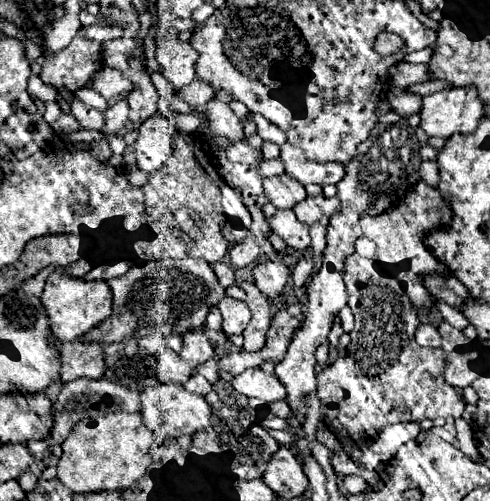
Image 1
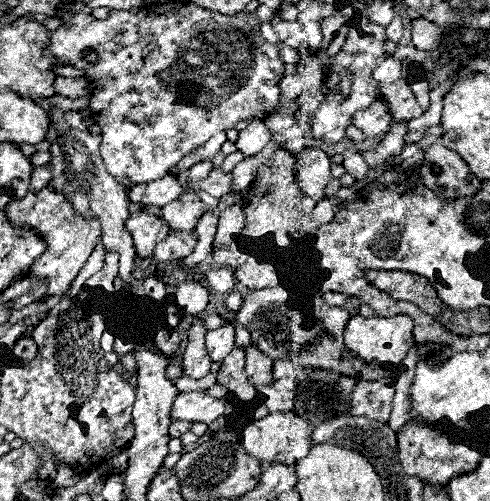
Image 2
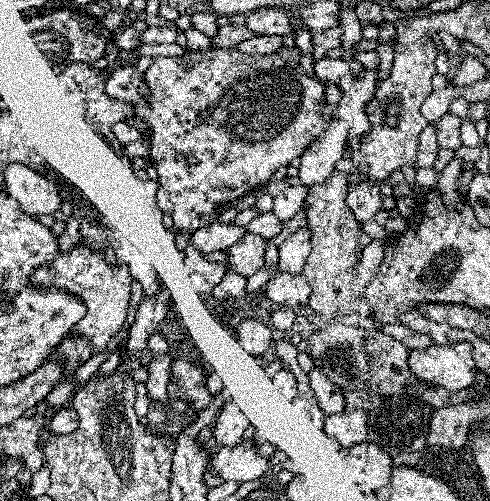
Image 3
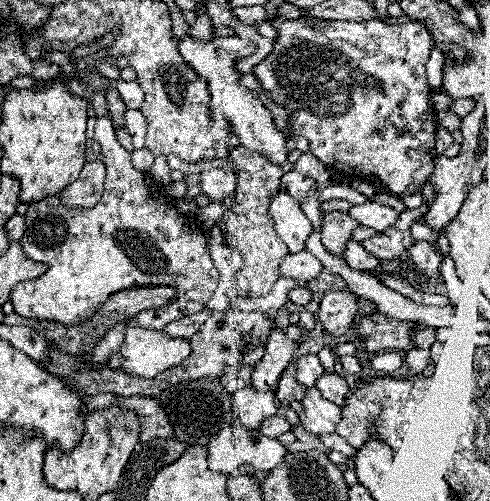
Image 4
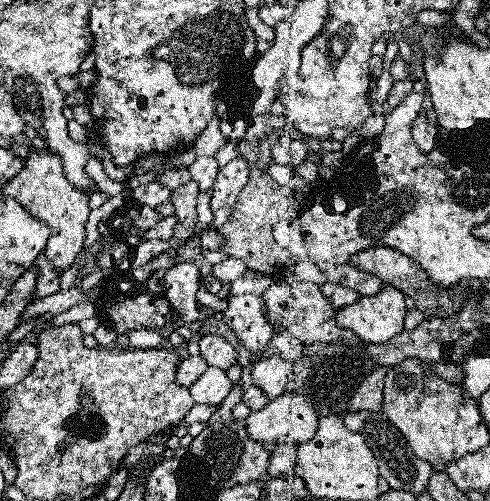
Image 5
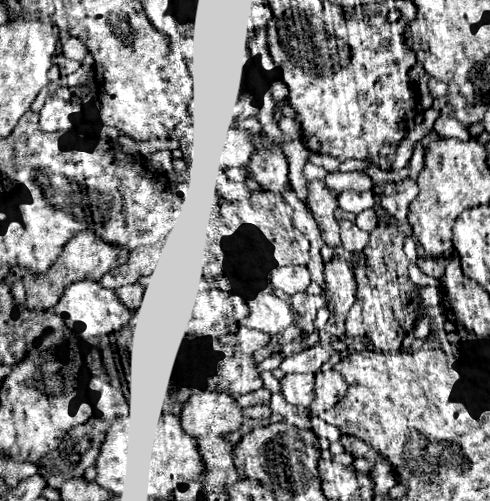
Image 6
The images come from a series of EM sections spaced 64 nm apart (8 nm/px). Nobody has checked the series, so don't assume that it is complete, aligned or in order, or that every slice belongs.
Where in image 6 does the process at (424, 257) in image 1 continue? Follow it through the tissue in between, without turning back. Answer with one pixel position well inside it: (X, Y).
(454, 177)

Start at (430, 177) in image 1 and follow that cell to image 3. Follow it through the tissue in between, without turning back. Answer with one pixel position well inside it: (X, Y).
(72, 236)

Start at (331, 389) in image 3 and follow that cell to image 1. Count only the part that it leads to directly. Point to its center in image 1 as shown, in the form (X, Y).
(196, 348)

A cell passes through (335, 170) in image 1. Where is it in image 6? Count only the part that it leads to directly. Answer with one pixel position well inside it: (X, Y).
(353, 202)

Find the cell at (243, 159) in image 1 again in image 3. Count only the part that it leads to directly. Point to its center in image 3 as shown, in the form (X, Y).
(267, 224)

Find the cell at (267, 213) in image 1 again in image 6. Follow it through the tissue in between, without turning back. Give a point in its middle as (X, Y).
(352, 239)

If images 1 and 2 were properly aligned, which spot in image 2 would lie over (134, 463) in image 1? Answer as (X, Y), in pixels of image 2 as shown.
(309, 495)

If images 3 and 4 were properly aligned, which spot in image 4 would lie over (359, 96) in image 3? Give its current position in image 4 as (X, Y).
(211, 78)

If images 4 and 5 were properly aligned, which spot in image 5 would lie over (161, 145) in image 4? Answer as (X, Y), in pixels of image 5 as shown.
(349, 114)

